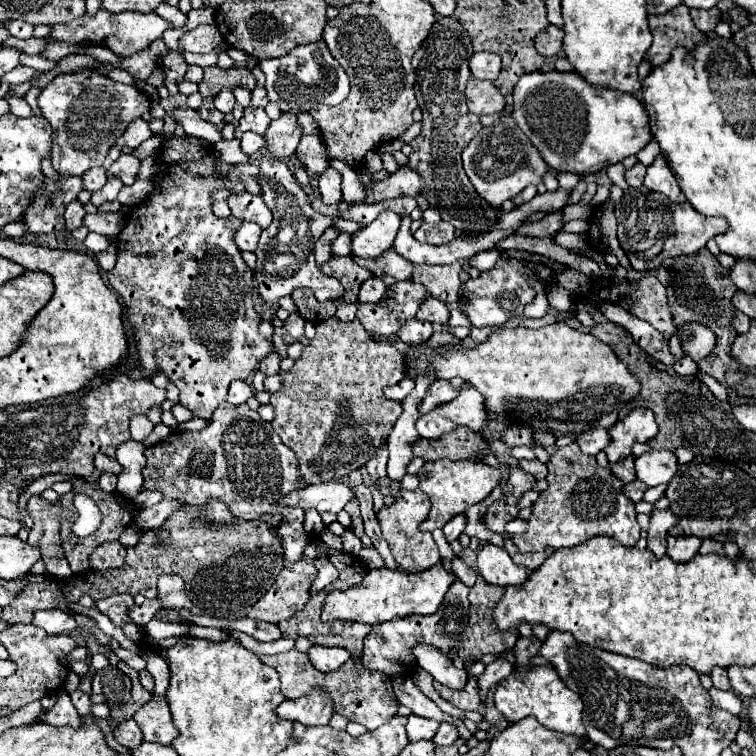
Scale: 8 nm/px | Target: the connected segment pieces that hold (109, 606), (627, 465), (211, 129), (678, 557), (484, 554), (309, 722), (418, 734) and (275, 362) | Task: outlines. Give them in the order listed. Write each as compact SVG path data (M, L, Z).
M116 594L116 596L110 596L106 600L98 600L94 602L96 610L100 610L102 614L106 614L116 626L124 626L128 622L128 608L134 604L134 598L130 594Z
M632 456L626 458L626 460L622 460L622 462L618 462L618 464L610 464L610 470L624 484L636 480L636 476L634 476L634 458Z
M190 108L178 110L178 112L176 112L176 120L182 122L182 128L184 128L184 132L186 132L188 136L204 138L204 140L208 140L208 142L212 142L212 144L222 140L222 132L220 132L214 124L202 120L200 114L194 112L194 110L190 110Z
M668 536L668 556L674 562L684 564L684 562L692 560L698 554L700 544L702 544L702 540L696 538L696 536L684 536L684 538Z
M484 544L478 552L478 570L486 582L498 586L518 586L524 584L530 572L514 564L512 556L494 544Z
M314 690L308 696L296 698L296 700L284 700L278 708L276 708L278 716L292 720L292 722L300 722L304 726L322 726L328 724L334 708L332 708L332 700L330 696L326 696L326 692Z
M410 714L410 716L408 716L406 730L408 730L408 740L410 740L410 742L432 740L434 734L438 732L438 722L436 722L436 720L426 720L426 718L420 718L420 716Z
M272 350L270 356L266 356L266 360L262 360L260 370L262 370L266 376L272 376L272 374L278 374L278 372L280 372L280 356L276 354L276 350Z

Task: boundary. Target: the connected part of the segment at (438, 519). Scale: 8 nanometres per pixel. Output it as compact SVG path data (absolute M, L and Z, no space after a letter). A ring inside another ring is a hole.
M436 460L436 462L426 462L420 472L420 490L430 496L432 508L428 512L428 518L420 524L422 530L436 530L442 528L452 516L462 514L468 506L482 502L498 484L500 484L500 470L492 468L482 462L472 462L472 460Z

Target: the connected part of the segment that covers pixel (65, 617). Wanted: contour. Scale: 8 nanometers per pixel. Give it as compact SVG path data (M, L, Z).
M38 610L32 620L34 626L46 630L48 634L64 634L72 630L74 626L70 622L72 622L70 614L62 610Z

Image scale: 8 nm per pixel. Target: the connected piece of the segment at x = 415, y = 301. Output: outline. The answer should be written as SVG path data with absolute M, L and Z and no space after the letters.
M412 280L398 282L390 286L386 298L382 298L378 304L360 304L356 318L368 332L390 336L396 334L406 320L416 316L426 296L428 292L422 284Z

